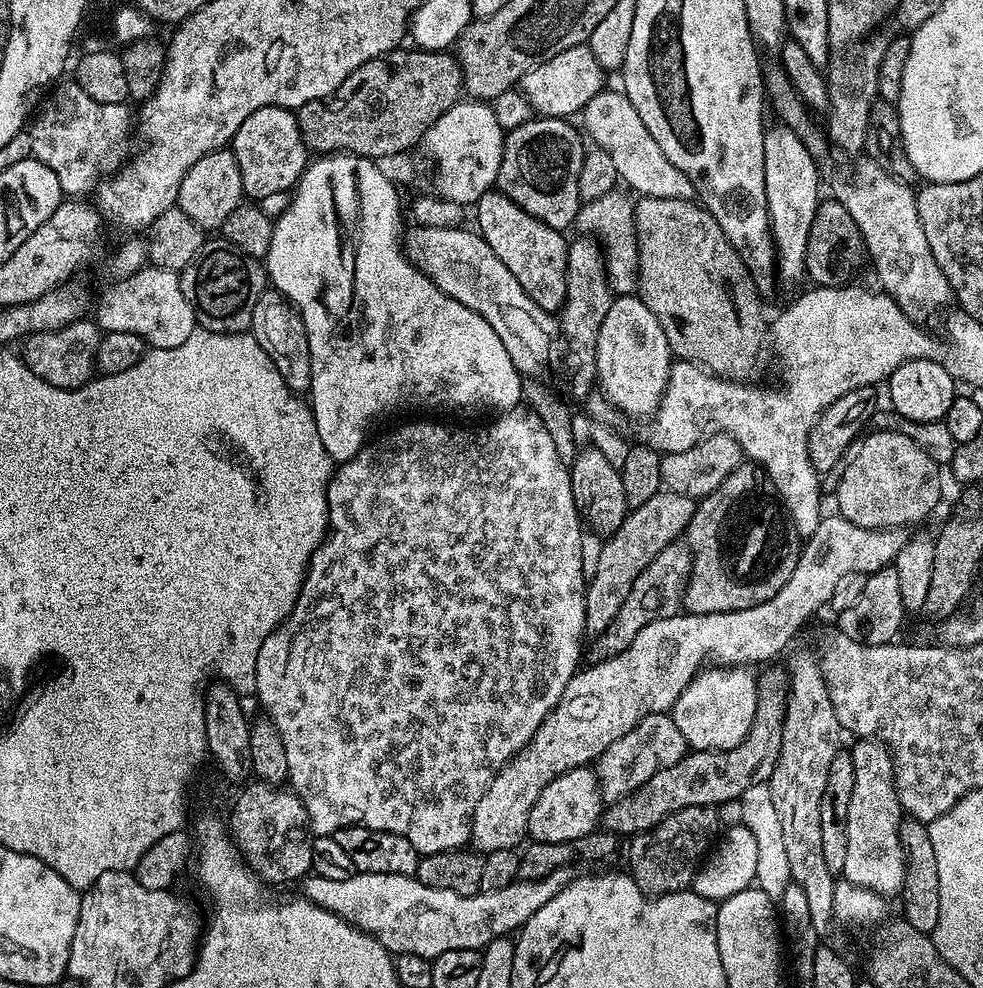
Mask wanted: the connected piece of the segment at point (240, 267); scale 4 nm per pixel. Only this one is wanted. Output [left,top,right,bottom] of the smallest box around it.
[179,238,266,332]

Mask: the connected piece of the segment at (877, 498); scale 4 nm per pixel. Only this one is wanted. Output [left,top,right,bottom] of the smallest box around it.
[835,430,941,529]

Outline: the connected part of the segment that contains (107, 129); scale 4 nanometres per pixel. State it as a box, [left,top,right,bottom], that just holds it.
[29,80,134,196]

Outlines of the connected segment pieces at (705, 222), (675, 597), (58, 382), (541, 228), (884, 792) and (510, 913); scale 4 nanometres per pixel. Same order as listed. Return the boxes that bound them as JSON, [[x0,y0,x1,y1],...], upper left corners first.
[[636,196,766,381],[592,542,692,661],[18,318,101,388],[474,190,569,314],[842,738,904,898],[302,867,574,961]]

